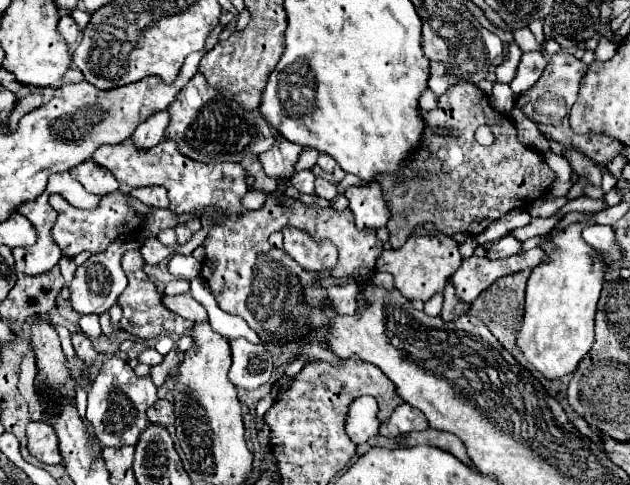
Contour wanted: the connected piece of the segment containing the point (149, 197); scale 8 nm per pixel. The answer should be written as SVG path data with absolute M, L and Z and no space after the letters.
M146 186L146 188L134 188L130 192L136 200L140 200L146 206L152 208L166 208L168 206L168 196L166 196L166 188L160 186Z

